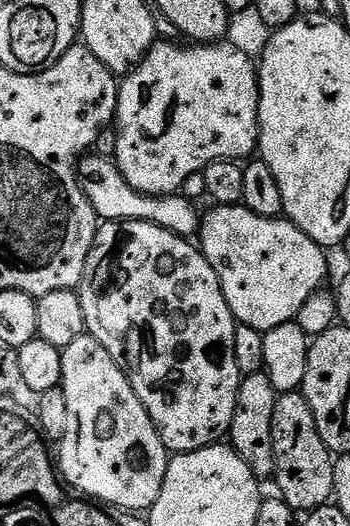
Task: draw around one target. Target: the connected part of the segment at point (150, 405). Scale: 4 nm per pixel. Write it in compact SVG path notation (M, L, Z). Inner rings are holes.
M113 220L99 225L99 233L95 235L93 246L89 250L89 258L85 262L85 274L78 286L81 310L85 310L86 335L93 337L117 362L117 366L133 386L139 401L145 406L161 442L168 453L196 452L208 448L210 444L220 443L230 433L233 414L237 410L237 394L241 374L237 370L237 358L233 358L233 334L235 333L236 318L229 310L229 302L225 302L225 294L221 290L221 282L203 257L202 251L190 239L173 234L156 224L144 220Z

